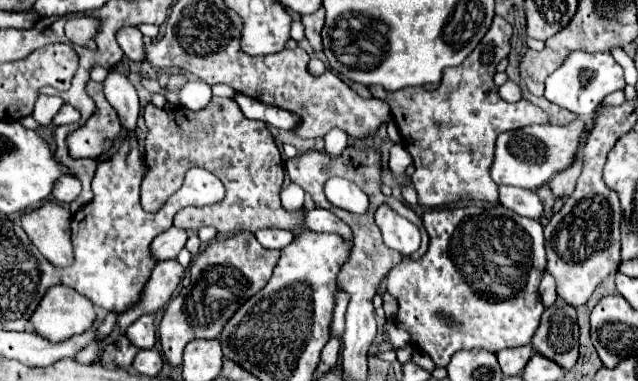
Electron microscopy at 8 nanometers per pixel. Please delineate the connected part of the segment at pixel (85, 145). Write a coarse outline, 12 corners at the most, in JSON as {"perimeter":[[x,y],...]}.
{"perimeter":[[102,83],[86,91],[96,115],[68,135],[74,159],[104,157],[124,127]]}

